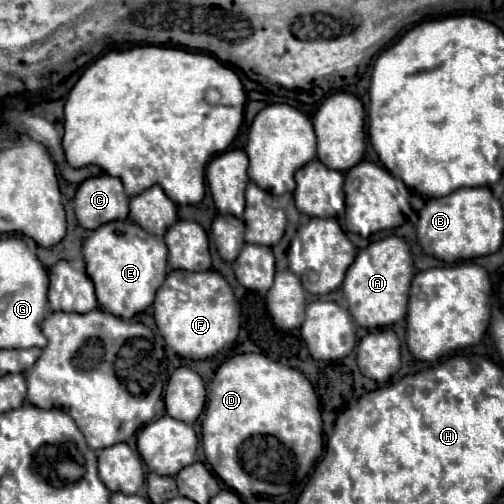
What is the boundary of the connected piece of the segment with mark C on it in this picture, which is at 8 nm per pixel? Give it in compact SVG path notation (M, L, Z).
M99 175L79 185L73 207L81 227L97 229L107 221L123 221L129 215L129 197L119 179Z

